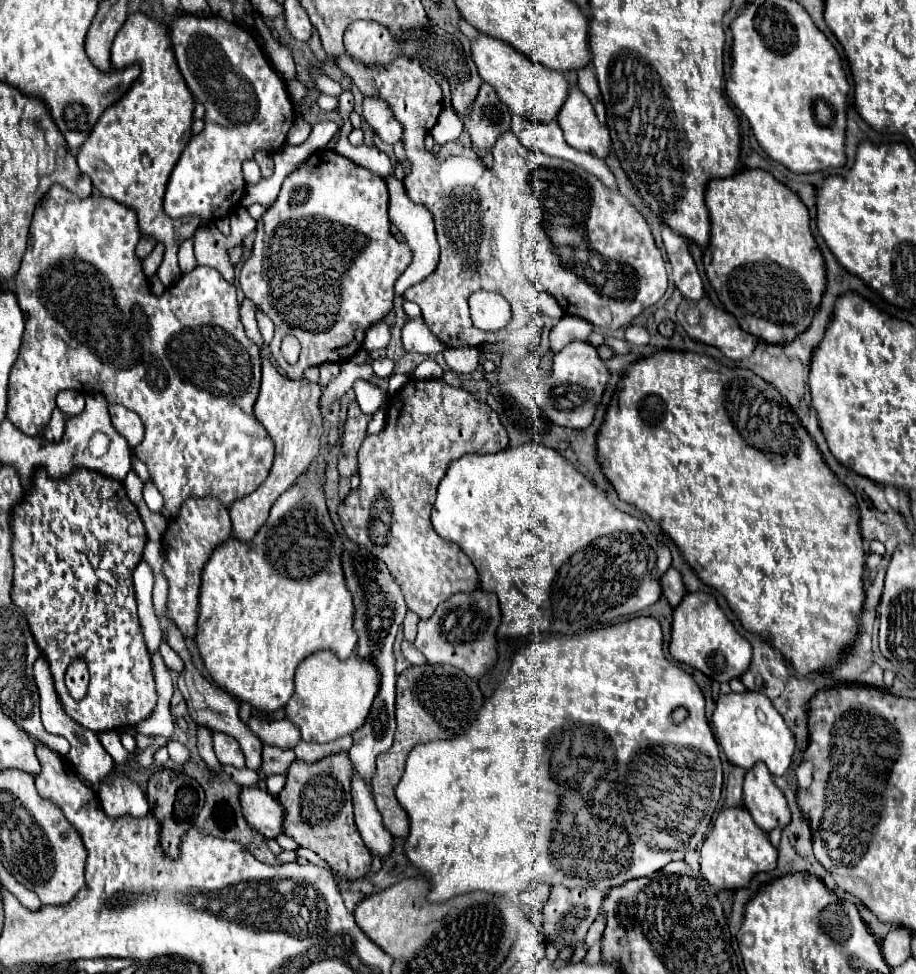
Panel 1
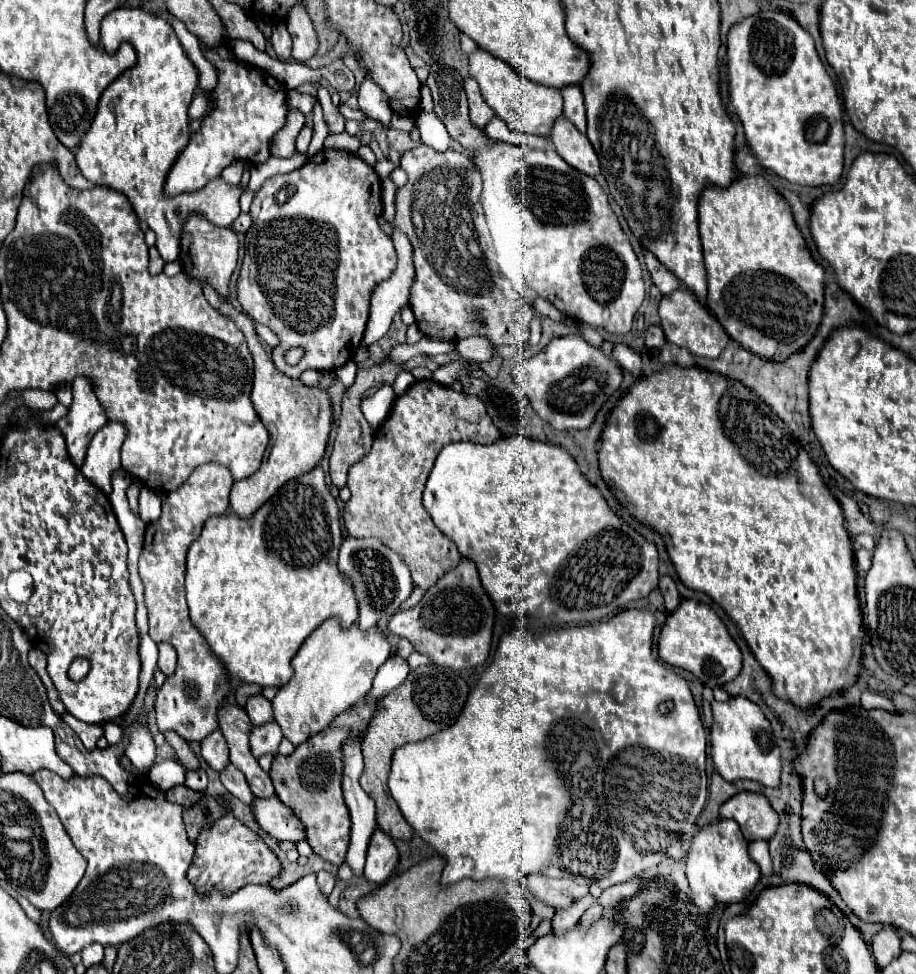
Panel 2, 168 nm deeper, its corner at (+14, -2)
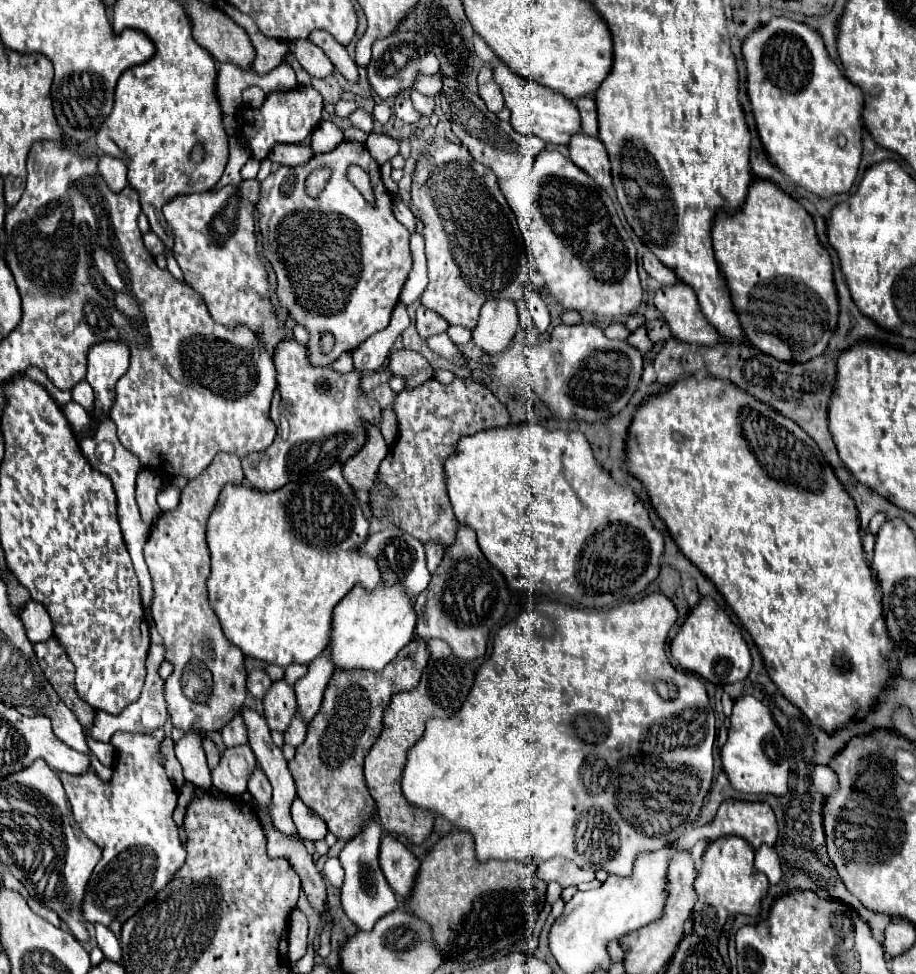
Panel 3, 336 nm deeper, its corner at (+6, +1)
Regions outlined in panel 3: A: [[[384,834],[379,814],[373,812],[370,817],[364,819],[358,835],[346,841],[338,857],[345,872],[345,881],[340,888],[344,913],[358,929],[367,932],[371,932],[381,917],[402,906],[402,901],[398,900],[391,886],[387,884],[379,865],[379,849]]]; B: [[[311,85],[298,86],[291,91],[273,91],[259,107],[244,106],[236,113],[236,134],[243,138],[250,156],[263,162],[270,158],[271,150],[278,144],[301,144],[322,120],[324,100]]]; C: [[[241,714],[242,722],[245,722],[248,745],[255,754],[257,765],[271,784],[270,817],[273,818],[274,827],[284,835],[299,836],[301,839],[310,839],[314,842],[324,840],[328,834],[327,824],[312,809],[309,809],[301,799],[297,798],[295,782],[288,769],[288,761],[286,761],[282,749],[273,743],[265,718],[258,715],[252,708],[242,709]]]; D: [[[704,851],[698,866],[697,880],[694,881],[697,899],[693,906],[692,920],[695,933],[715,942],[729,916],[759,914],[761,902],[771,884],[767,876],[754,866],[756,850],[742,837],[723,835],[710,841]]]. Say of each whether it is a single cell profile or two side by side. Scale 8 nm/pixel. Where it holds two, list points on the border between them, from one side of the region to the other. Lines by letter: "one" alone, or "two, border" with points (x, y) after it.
A: one
B: one
C: two, border (296, 797), (289, 807), (289, 813), (297, 835)
D: one

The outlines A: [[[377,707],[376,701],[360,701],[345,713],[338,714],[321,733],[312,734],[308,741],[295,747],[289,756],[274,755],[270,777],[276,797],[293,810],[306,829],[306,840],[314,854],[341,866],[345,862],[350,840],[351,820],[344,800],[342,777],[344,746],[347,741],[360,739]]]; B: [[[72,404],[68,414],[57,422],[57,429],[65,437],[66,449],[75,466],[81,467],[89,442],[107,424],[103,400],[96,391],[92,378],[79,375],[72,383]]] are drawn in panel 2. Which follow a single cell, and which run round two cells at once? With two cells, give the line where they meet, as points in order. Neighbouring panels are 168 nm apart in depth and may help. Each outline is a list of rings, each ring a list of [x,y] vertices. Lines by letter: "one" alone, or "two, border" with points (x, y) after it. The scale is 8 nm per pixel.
A: one
B: one

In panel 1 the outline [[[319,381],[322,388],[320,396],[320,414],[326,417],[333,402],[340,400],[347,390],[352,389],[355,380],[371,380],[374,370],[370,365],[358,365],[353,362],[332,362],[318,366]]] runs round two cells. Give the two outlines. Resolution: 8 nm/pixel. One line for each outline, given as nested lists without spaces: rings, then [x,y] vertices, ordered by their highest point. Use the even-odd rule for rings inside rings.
[[[342,362],[341,373],[329,382],[326,388],[322,389],[320,396],[320,414],[326,417],[327,412],[333,405],[333,402],[340,400],[347,390],[352,389],[355,380],[371,380],[374,370],[370,365],[358,365],[353,362]]]
[[[325,362],[325,364],[321,364],[320,366],[318,366],[320,370],[320,378],[318,383],[320,384],[320,387],[322,389],[326,388],[329,385],[328,383],[331,382],[331,380],[333,380],[335,377],[337,377],[339,373],[341,373],[340,364],[340,362]]]

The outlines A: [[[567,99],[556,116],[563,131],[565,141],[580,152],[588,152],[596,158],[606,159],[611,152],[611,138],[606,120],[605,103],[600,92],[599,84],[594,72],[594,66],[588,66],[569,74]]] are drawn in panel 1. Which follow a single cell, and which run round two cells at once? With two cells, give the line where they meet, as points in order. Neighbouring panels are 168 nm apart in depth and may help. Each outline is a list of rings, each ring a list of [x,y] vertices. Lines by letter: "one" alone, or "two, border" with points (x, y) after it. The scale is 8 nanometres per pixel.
A: two, border (574, 73), (575, 82), (589, 100), (595, 118), (605, 127)

